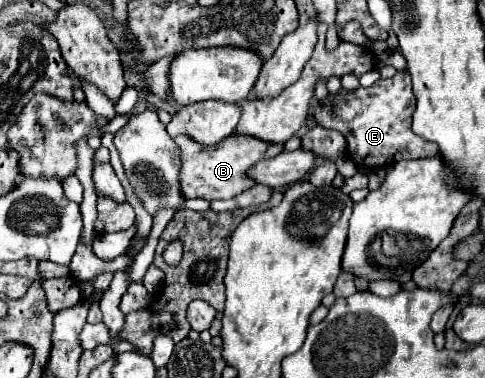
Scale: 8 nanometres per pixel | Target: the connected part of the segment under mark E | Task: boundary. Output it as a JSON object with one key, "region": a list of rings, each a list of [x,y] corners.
{"region":[[[398,71],[390,79],[380,79],[370,87],[358,87],[356,91],[340,91],[318,105],[314,119],[326,129],[338,129],[348,139],[348,155],[354,163],[364,167],[384,167],[402,159],[422,159],[438,153],[436,143],[412,131],[412,111],[416,99],[410,87],[408,71]]]}

